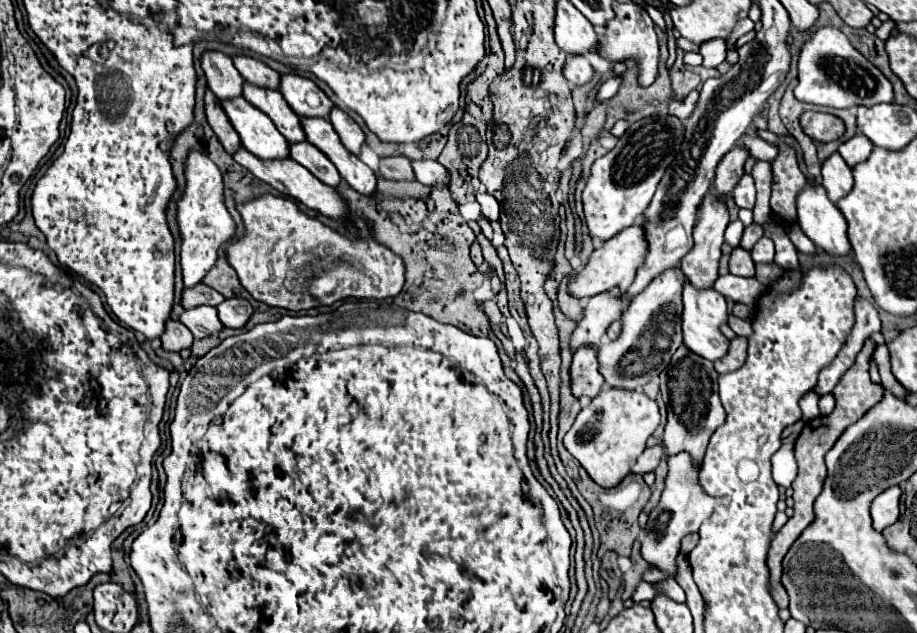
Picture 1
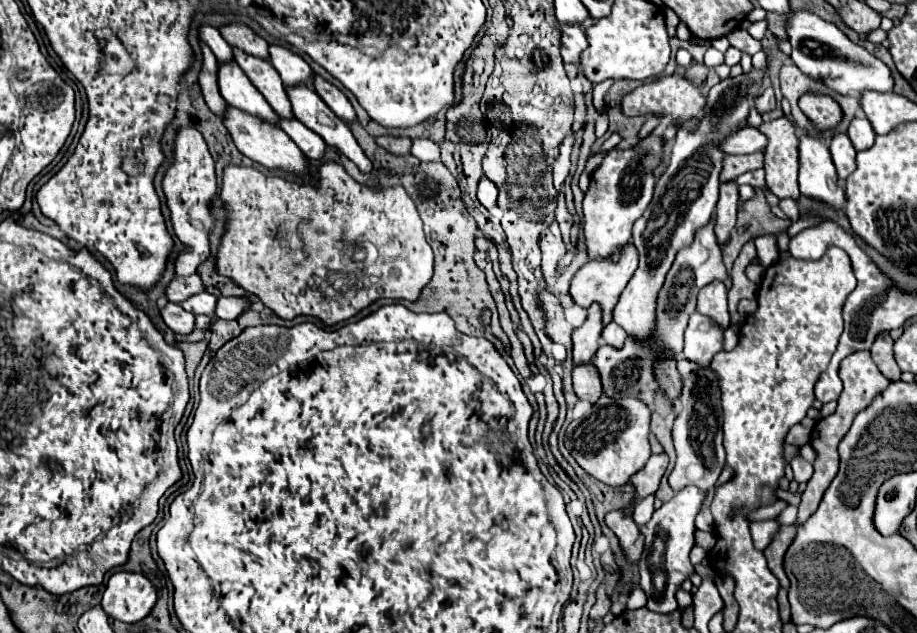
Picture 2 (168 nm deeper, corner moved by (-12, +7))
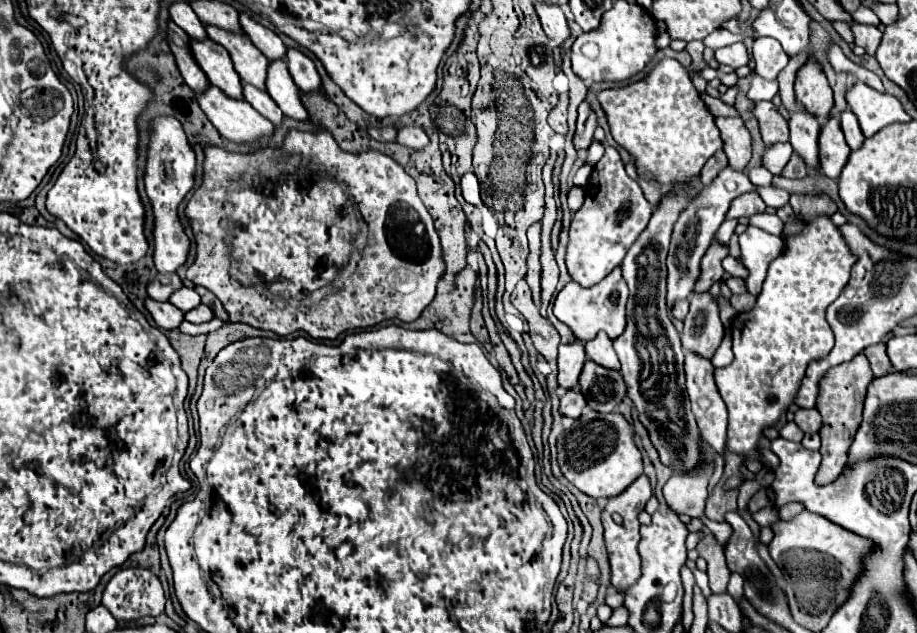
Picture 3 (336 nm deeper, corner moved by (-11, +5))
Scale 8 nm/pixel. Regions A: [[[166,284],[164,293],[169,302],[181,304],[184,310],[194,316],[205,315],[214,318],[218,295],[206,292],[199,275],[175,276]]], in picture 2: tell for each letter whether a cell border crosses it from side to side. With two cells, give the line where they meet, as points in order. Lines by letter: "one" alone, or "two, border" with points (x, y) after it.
A: two, border (205, 290), (188, 296), (181, 304)

